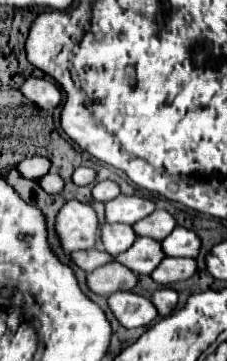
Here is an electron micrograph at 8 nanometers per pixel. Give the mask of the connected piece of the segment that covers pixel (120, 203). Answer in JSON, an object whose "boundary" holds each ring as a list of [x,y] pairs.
{"boundary":[[[119,195],[117,199],[105,203],[105,219],[109,223],[133,225],[143,217],[151,215],[153,211],[155,211],[155,203],[151,199],[135,197],[135,195]]]}

